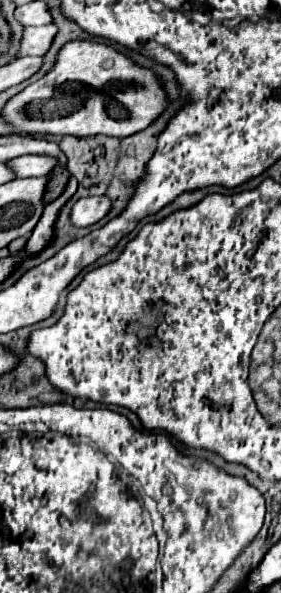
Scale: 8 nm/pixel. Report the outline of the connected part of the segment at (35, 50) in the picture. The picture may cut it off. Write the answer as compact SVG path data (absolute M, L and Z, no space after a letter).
M53 24L39 26L39 28L25 28L23 38L19 42L17 58L21 58L21 56L43 56L47 52L47 48L51 46L55 32L57 32L57 28Z

